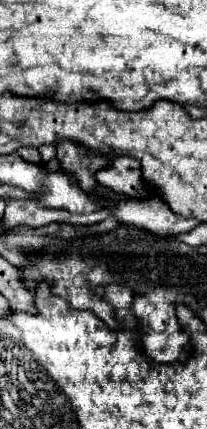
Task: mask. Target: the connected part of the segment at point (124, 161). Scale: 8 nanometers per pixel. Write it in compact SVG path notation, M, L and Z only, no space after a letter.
M112 156L110 166L96 172L96 180L122 196L146 196L152 192L138 172L138 160L130 156Z

